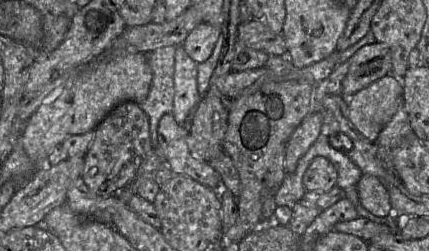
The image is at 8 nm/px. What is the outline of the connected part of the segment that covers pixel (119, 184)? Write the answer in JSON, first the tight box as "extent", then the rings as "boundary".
{"extent":[81,101,153,195],"boundary":[[[124,101],[106,115],[94,132],[95,138],[84,156],[81,178],[97,195],[116,195],[135,178],[139,167],[153,149],[149,118],[138,103]]]}

